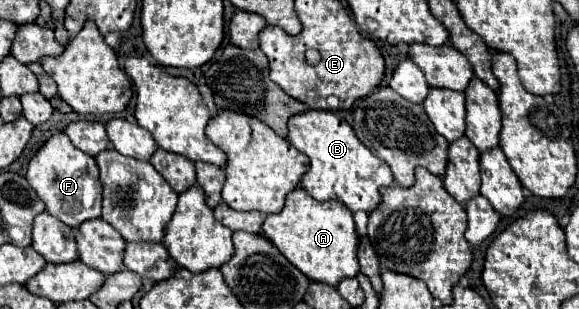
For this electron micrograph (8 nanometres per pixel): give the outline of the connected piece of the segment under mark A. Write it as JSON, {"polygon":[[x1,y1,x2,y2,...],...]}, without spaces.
{"polygon":[[296,189,286,197,286,205,280,213,264,219,262,231,310,281,336,287,342,279,356,277,360,271,356,259,360,237,356,233,354,215,340,201,316,201,304,189]]}

